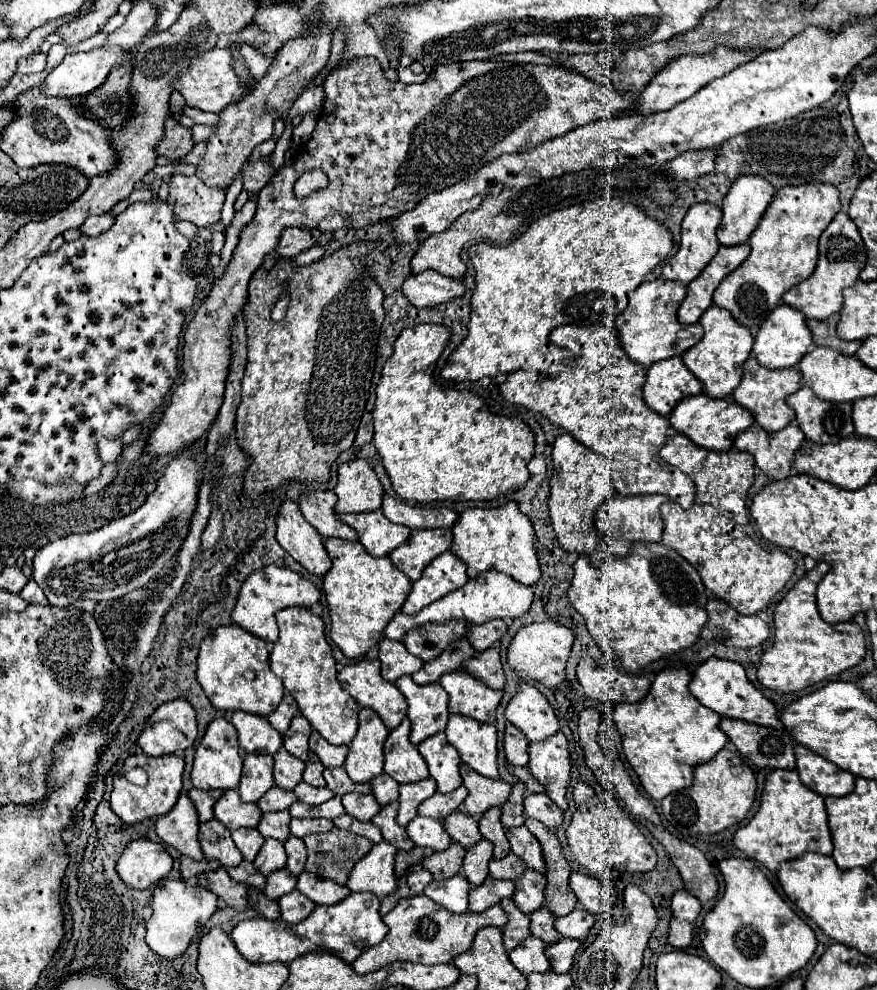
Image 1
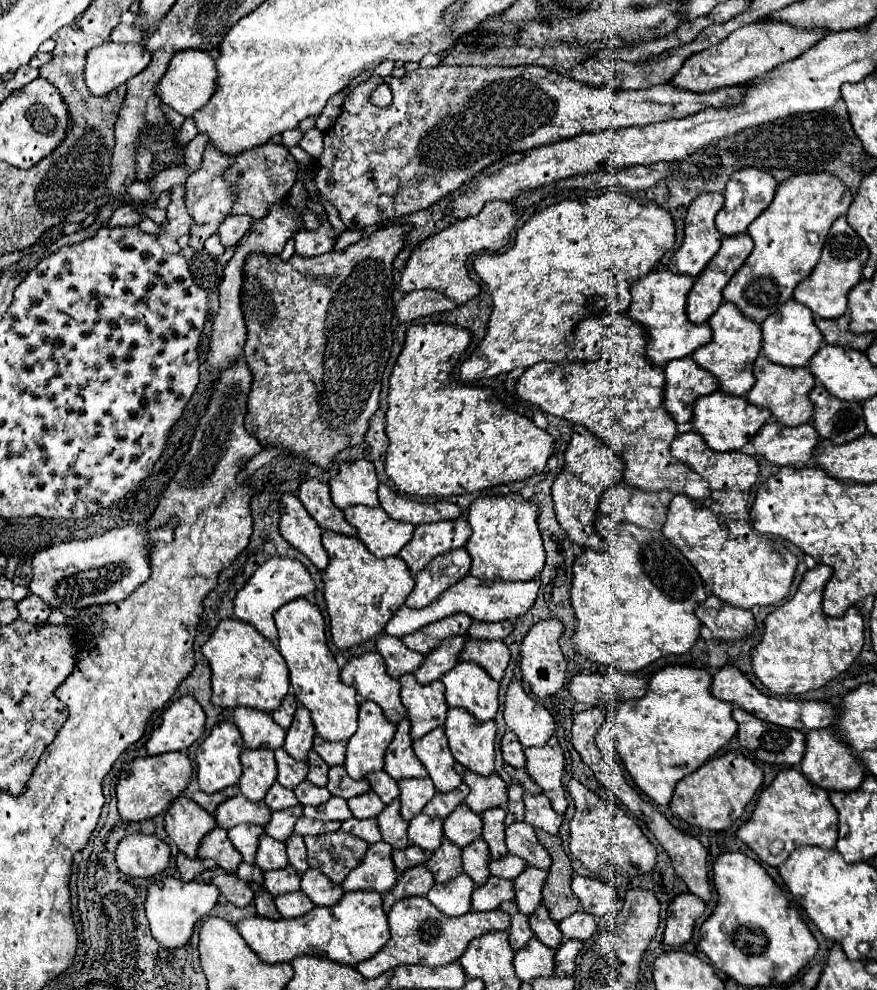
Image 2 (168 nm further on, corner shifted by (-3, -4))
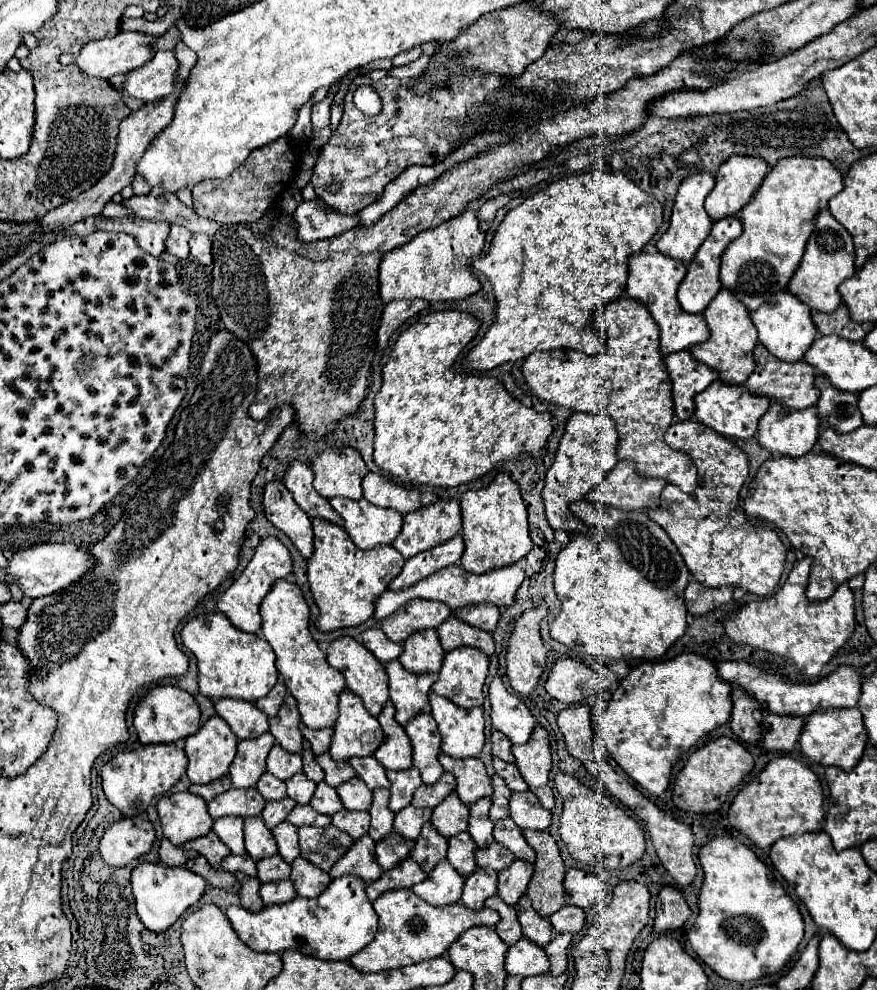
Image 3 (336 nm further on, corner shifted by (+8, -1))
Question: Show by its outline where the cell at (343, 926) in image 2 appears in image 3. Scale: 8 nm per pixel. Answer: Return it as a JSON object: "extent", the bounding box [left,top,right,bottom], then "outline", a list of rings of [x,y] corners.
{"extent":[226,874,378,960],"outline":[[[352,874],[334,878],[316,898],[296,896],[288,904],[264,906],[260,912],[230,906],[226,916],[240,940],[256,952],[284,952],[294,948],[322,960],[348,960],[372,942],[378,928],[378,916],[366,896],[366,882]]]}

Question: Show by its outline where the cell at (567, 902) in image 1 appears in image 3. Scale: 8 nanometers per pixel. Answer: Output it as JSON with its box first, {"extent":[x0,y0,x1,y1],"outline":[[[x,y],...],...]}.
{"extent":[524,830,564,918],"outline":[[[524,830],[524,838],[536,852],[528,898],[532,900],[534,910],[548,918],[564,906],[564,862],[548,830]]]}

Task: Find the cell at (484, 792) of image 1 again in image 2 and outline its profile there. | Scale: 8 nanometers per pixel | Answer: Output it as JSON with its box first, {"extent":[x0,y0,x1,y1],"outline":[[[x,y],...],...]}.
{"extent":[463,771,507,815],"outline":[[[465,771],[463,781],[471,789],[465,803],[477,815],[481,815],[483,811],[487,811],[491,807],[507,807],[507,785],[501,777],[497,777],[497,775],[481,777],[471,771]]]}

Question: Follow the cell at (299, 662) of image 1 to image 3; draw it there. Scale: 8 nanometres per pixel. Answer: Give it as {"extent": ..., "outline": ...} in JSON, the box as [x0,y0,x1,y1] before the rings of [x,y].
{"extent":[260,578,346,730],"outline":[[[286,578],[276,580],[272,590],[264,596],[260,604],[260,616],[262,634],[276,652],[276,668],[282,676],[282,682],[298,702],[302,722],[314,730],[334,726],[338,718],[338,696],[344,690],[346,680],[326,662],[326,654],[318,648],[308,630],[310,608],[302,596],[302,590]]]}

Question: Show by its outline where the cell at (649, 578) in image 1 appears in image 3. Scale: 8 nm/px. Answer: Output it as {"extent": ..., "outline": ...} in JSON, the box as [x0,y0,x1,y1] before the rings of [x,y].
{"extent":[550,500,690,661],"outline":[[[580,500],[570,504],[570,510],[584,522],[586,532],[576,532],[572,534],[568,546],[564,546],[556,558],[556,568],[554,568],[554,592],[558,596],[558,600],[562,602],[562,608],[558,612],[558,616],[554,618],[554,622],[550,622],[550,636],[562,644],[566,644],[568,648],[580,652],[581,655],[595,657],[598,661],[618,661],[630,660],[630,658],[660,658],[664,656],[664,652],[684,634],[686,630],[686,606],[684,606],[684,590],[690,582],[690,572],[680,556],[680,552],[674,548],[672,540],[668,538],[668,534],[648,518],[646,512],[620,512],[618,508],[608,508],[606,504],[592,504],[590,500]]]}

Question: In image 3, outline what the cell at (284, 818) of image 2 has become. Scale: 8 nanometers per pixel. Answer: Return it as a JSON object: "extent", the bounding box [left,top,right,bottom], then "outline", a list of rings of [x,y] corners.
{"extent":[262,798,296,828],"outline":[[[284,798],[284,800],[274,800],[274,802],[266,802],[266,808],[262,812],[262,818],[266,822],[268,828],[274,828],[276,824],[284,822],[288,818],[288,814],[292,812],[292,808],[296,806],[296,802],[292,798]]]}

